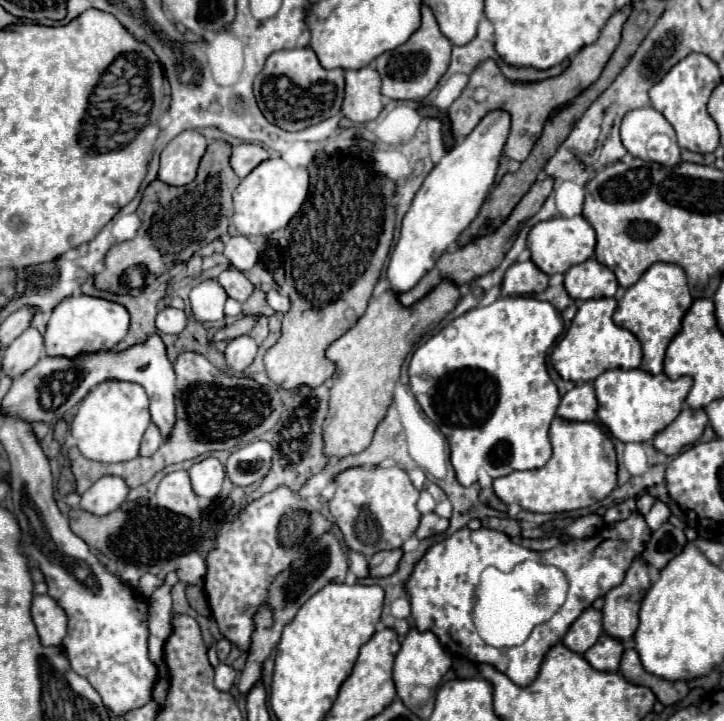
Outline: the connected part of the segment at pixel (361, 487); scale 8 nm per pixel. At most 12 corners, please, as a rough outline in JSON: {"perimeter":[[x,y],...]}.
{"perimeter":[[347,468],[329,500],[351,550],[397,550],[417,530],[407,472]]}

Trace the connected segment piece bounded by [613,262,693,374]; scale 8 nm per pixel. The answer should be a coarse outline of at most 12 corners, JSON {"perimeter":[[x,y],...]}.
{"perimeter":[[653,264],[613,322],[637,336],[641,368],[663,372],[691,308],[681,266]]}

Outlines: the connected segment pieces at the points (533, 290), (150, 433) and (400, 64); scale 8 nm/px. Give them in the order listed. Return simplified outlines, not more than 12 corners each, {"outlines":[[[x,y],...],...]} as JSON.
{"outlines":[[[531,260],[507,268],[501,296],[539,294],[545,276]],[[149,424],[139,456],[149,458],[161,446],[161,434],[155,424]],[[423,4],[419,30],[383,52],[381,94],[423,100],[447,72],[453,44]]]}

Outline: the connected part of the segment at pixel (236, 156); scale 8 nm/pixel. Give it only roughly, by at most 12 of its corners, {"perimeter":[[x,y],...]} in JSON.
{"perimeter":[[257,144],[231,148],[231,168],[245,178],[269,152]]}

